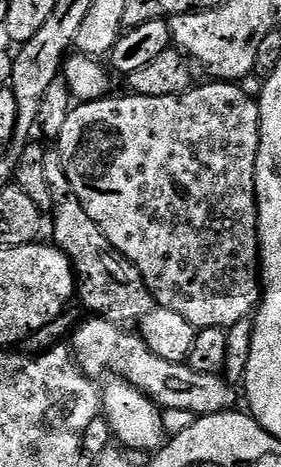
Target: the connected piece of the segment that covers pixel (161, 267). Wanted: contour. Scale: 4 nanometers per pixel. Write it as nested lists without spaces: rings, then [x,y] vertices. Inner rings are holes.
[[[209,80],[206,81],[206,83],[206,86],[201,86],[201,84],[194,85],[192,90],[186,90],[184,94],[155,96],[154,94],[134,92],[134,94],[127,95],[126,98],[106,96],[94,102],[82,102],[74,105],[69,111],[67,122],[63,124],[63,132],[55,140],[55,146],[60,153],[61,163],[65,169],[67,180],[71,180],[73,195],[83,204],[87,216],[91,216],[91,220],[95,220],[97,227],[109,237],[109,243],[111,243],[127,261],[130,262],[133,258],[137,258],[137,262],[141,262],[139,272],[143,276],[147,288],[153,294],[154,303],[163,309],[171,309],[174,312],[179,312],[180,316],[183,316],[183,319],[189,321],[197,330],[206,330],[207,328],[225,330],[226,328],[230,328],[229,326],[235,325],[236,322],[243,321],[245,317],[248,319],[250,315],[256,311],[263,293],[263,283],[259,277],[259,247],[257,244],[257,149],[261,146],[261,107],[256,97],[248,98],[248,96],[240,90],[242,88],[240,85],[232,82],[222,82],[220,80]]]

